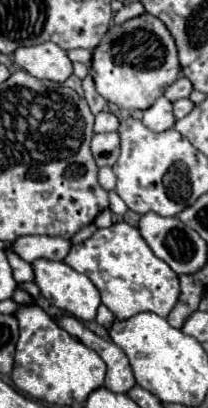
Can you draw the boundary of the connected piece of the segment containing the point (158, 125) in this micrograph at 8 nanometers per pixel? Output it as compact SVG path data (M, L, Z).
M159 97L143 115L143 125L149 127L155 133L167 131L175 125L175 117L173 117L173 105L167 97Z

